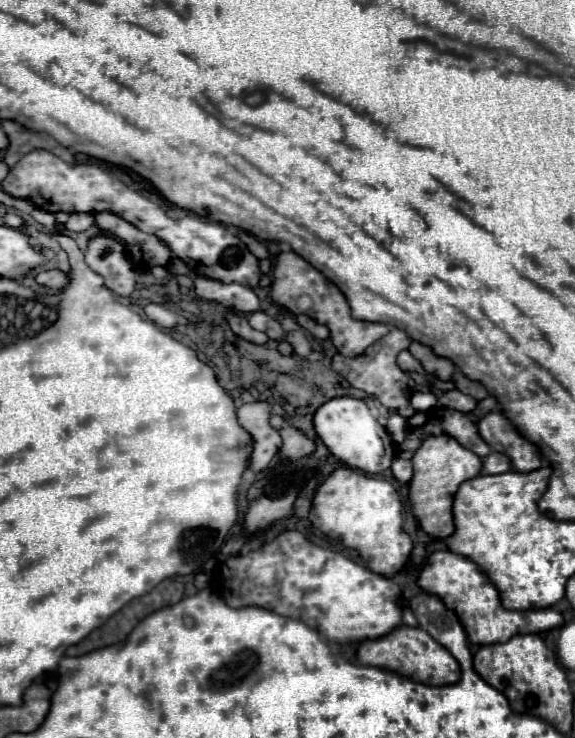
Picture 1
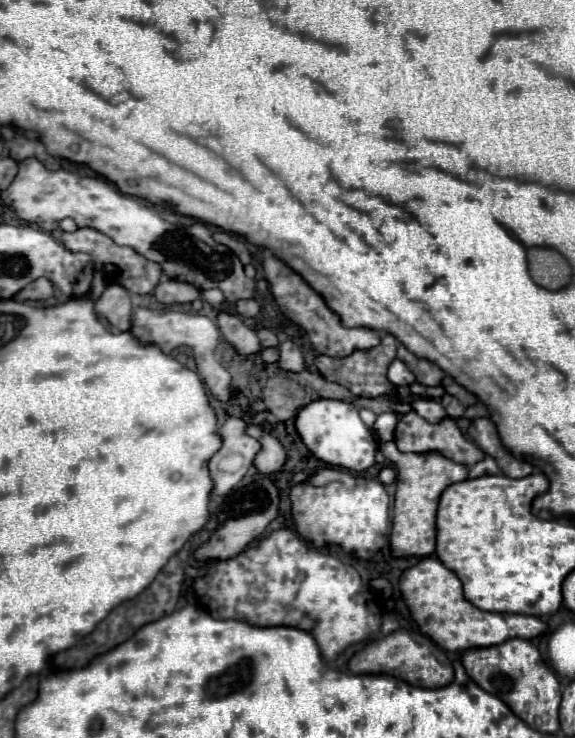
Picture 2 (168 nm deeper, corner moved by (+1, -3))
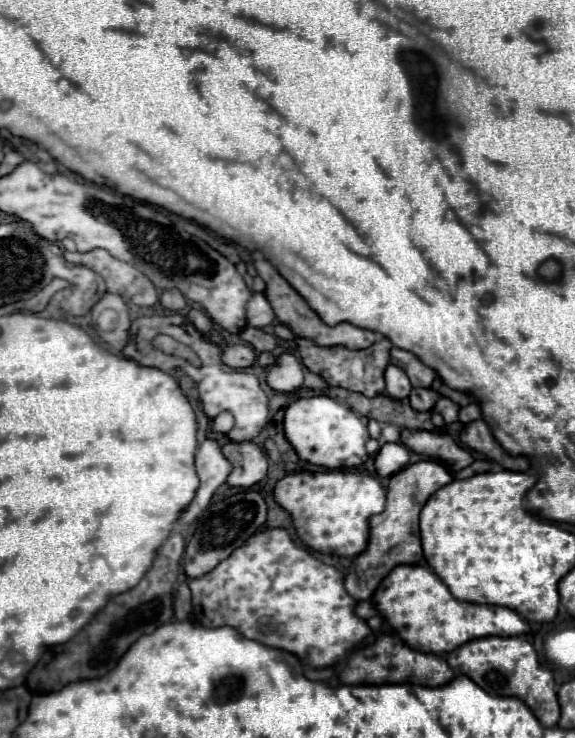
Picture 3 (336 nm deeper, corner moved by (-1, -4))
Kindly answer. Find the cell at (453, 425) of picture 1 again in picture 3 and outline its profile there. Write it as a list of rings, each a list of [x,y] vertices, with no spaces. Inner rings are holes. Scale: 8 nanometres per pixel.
[[[410,431],[410,439],[402,443],[414,453],[420,453],[428,459],[444,463],[452,473],[468,467],[474,459],[468,451],[458,447],[450,435],[436,435],[428,431]]]

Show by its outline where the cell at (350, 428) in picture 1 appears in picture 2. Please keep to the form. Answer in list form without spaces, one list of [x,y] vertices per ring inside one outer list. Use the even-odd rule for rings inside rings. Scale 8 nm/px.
[[[314,400],[298,412],[296,430],[308,450],[332,466],[342,466],[352,472],[364,472],[376,462],[378,440],[374,432],[362,422],[358,410],[344,400]]]

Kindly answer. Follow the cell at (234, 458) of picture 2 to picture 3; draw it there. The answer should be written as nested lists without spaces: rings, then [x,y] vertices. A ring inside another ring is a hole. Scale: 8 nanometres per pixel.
[[[206,439],[198,447],[194,467],[196,467],[196,475],[200,479],[200,485],[196,489],[192,503],[180,513],[180,517],[176,521],[178,525],[192,523],[208,507],[214,491],[220,485],[224,485],[224,481],[228,477],[228,469],[230,469],[226,457],[220,453],[220,443],[212,441],[212,439]]]

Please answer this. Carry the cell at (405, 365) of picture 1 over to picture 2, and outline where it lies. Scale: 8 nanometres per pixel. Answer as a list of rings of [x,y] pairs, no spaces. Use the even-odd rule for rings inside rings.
[[[396,358],[396,360],[390,364],[390,368],[388,368],[388,380],[390,380],[392,384],[396,384],[396,386],[410,386],[416,378],[414,378],[414,374],[406,368],[406,364]]]

